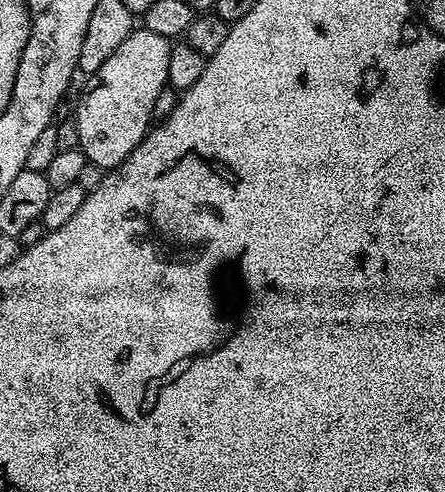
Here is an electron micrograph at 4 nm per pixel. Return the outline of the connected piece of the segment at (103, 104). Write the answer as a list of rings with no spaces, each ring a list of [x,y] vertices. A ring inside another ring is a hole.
[[[136,28],[98,72],[87,75],[88,83],[76,102],[74,121],[80,141],[78,149],[89,163],[100,166],[104,172],[115,170],[148,135],[154,122],[154,99],[168,85],[172,48],[173,43],[166,36]]]

